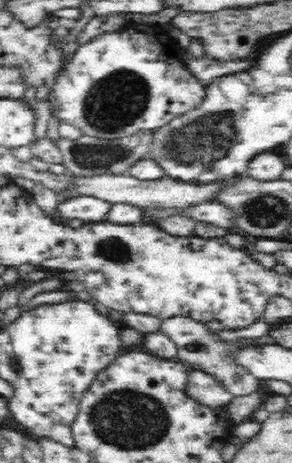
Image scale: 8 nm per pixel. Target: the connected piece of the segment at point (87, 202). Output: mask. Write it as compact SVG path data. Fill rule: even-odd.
M76 195L61 199L55 208L55 219L80 220L86 223L100 223L105 217L111 204L95 196Z

